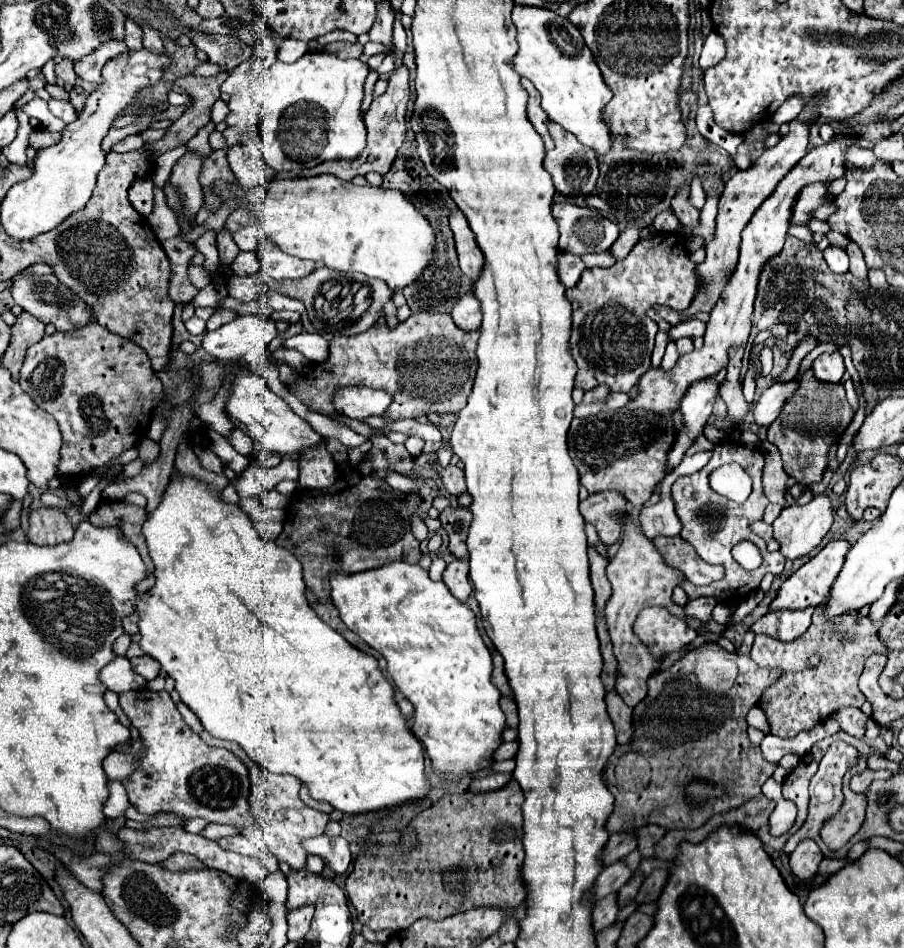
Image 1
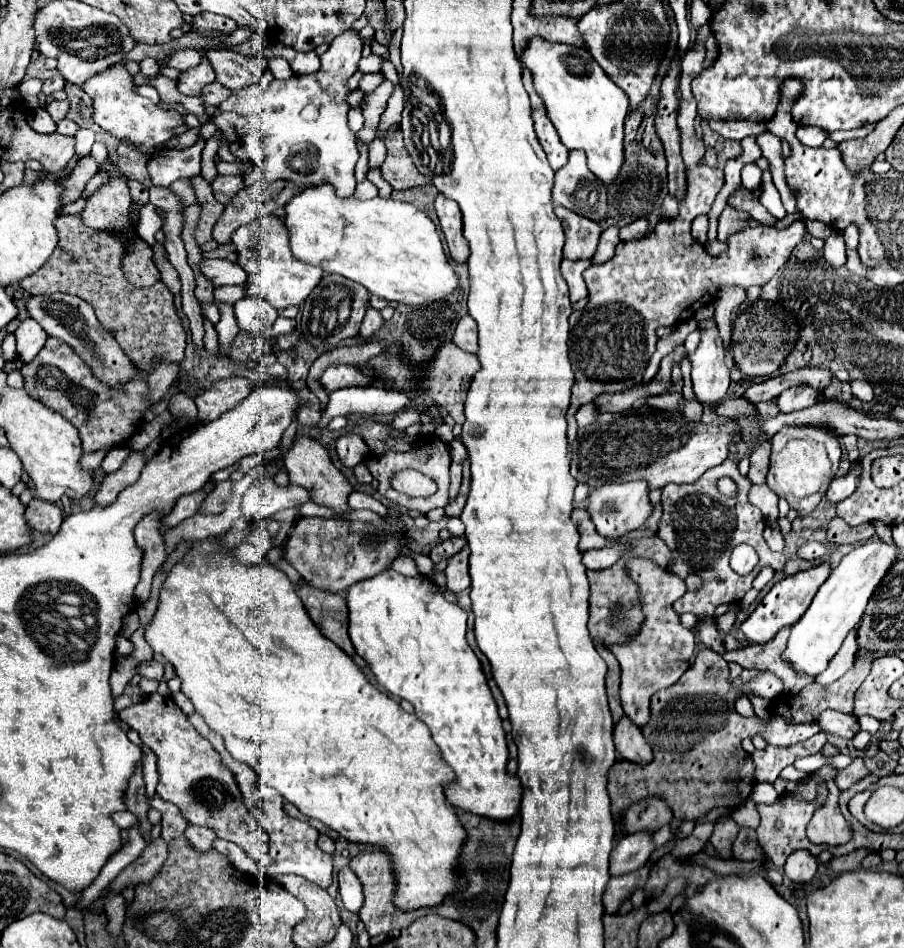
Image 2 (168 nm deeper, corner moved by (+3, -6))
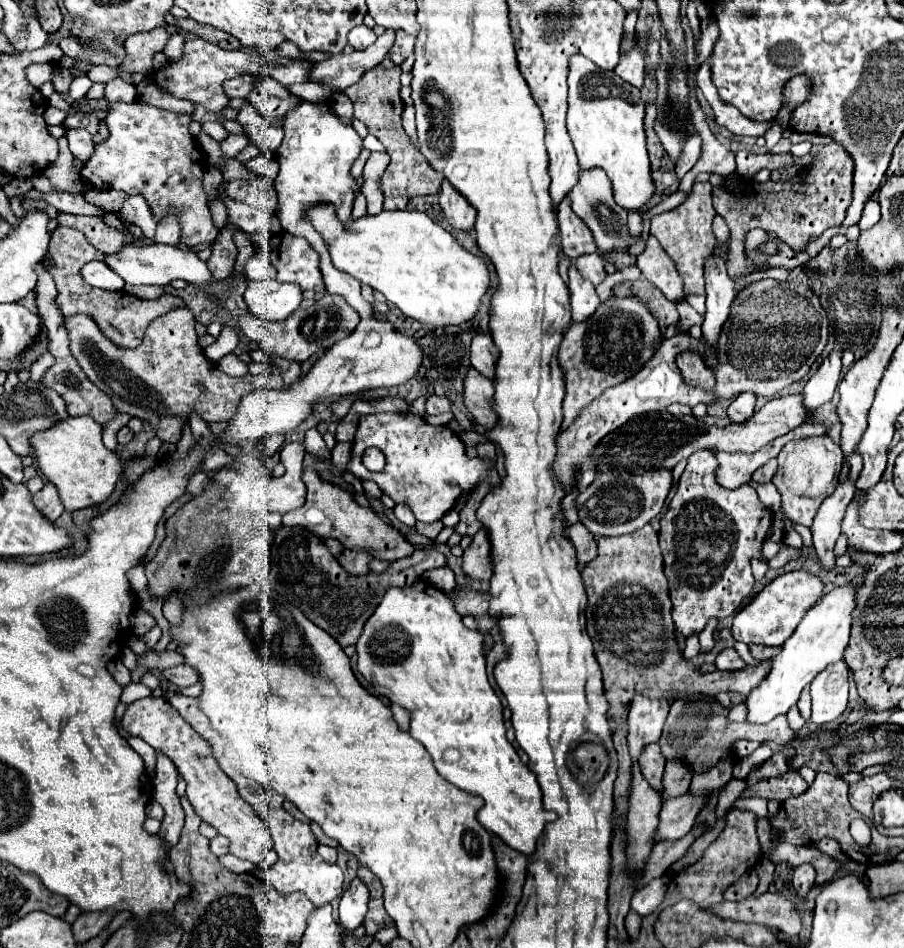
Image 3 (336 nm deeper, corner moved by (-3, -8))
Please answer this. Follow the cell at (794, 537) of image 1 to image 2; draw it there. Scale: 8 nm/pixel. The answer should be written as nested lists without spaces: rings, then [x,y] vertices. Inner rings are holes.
[[[856,459],[842,477],[836,477],[830,483],[830,489],[826,491],[826,499],[830,503],[836,503],[836,501],[842,501],[844,497],[850,497],[860,483],[860,471],[862,471],[862,463],[860,463],[860,459]]]

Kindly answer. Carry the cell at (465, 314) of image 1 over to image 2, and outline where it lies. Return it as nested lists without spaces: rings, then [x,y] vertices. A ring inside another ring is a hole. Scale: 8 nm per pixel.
[[[466,315],[458,323],[456,333],[454,333],[454,343],[460,349],[468,351],[468,353],[476,353],[478,351],[478,325],[476,325],[476,321],[470,315]]]

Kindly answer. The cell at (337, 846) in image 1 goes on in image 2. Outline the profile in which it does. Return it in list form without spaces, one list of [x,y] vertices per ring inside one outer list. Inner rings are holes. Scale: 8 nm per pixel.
[[[346,867],[344,873],[340,872],[338,874],[338,881],[338,891],[342,900],[342,905],[344,905],[344,909],[348,909],[350,913],[358,915],[360,907],[364,904],[362,885],[358,877],[349,867]]]

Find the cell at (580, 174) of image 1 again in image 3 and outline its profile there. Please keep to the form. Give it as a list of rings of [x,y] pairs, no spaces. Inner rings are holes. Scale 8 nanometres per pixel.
[[[592,167],[590,171],[580,171],[580,179],[578,183],[568,191],[566,195],[572,203],[574,213],[590,227],[590,231],[594,233],[596,245],[600,253],[608,253],[604,259],[606,261],[614,261],[620,269],[626,265],[636,263],[636,259],[628,257],[628,227],[626,227],[626,219],[628,219],[628,211],[624,207],[618,207],[614,197],[612,197],[612,189],[610,189],[610,181],[606,177],[606,173],[602,169]]]

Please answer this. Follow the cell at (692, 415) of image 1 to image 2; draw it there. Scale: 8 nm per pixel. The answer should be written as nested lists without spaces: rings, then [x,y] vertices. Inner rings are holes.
[[[714,317],[698,321],[700,343],[698,349],[688,355],[692,363],[692,385],[700,403],[718,403],[730,385],[726,351]]]

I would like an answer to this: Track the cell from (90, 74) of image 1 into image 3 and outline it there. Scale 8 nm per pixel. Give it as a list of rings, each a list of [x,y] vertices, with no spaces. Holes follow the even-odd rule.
[[[106,103],[108,139],[100,143],[92,157],[82,167],[80,175],[94,189],[118,189],[128,195],[142,193],[156,221],[166,213],[178,213],[182,225],[182,243],[200,245],[216,239],[218,229],[212,221],[208,195],[202,187],[204,155],[196,151],[194,139],[188,133],[190,115],[178,115],[150,107],[148,103]]]

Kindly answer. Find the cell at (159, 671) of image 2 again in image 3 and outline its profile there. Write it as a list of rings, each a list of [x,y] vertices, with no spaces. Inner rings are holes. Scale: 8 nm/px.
[[[174,665],[162,671],[164,677],[174,683],[178,689],[184,689],[188,685],[194,685],[198,681],[198,673],[194,669],[190,669],[188,665]]]

